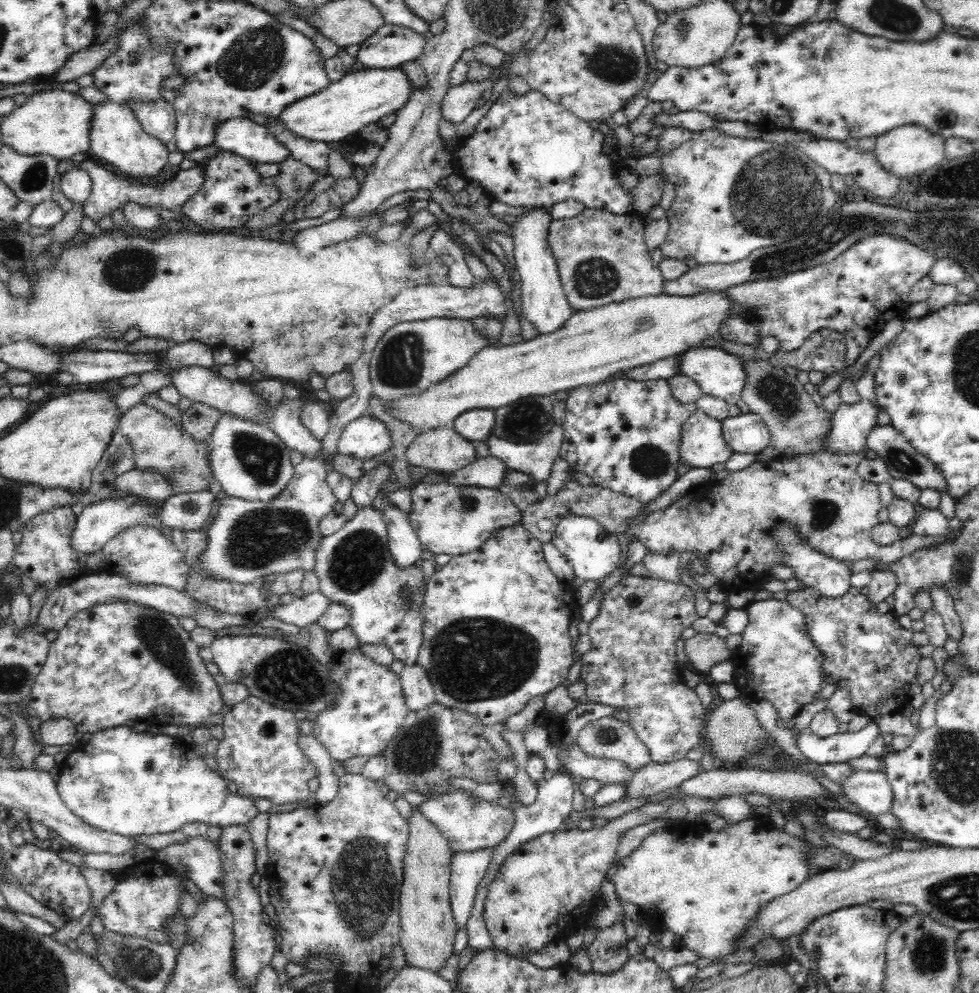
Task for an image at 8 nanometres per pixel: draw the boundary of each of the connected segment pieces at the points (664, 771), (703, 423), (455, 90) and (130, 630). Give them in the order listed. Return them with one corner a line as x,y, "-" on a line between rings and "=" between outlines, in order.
684,757
682,760
674,761
665,765
646,765
640,770
634,772
630,782
625,786
625,794
618,801
622,799
646,799
648,797
657,795
659,792
667,791
668,789
676,789
684,780
693,778
700,773
697,760
689,760
=
696,408
680,430
678,466
712,468
726,462
732,449
722,438
722,423
=
499,68
494,70
487,81
475,83
466,81
464,84
451,86
442,102
441,118
453,125
464,122
476,108
476,103
482,97
484,90
492,88
498,74
500,74
=
112,602
112,604
102,604
102,606
96,606
96,608
90,608
90,610
84,610
80,614
76,614
65,628
57,632
58,638
49,645
49,652
45,660
45,664
42,670
37,674
36,680
33,682
31,693
26,698
29,708
34,711
34,716
38,718
41,723
48,722
48,720
60,720
60,718
66,718
69,722
72,722
77,732
82,734
98,733
104,730
112,729
118,726
123,726
127,720
143,720
147,724
152,726
168,726
174,725
185,730
185,732
191,732
194,730
210,730
215,727
224,728
224,714
222,713
223,698
221,697
221,690
219,684
214,681
212,674
206,669
205,661
200,657
200,648
192,641
191,634
185,632
180,625
178,619
174,616
168,616
153,610
152,608
143,608
142,606
135,606
134,604
121,604
120,602

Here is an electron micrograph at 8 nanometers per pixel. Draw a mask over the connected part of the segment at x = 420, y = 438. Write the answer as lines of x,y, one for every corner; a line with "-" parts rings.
440,426
419,434
406,449
408,465
448,474
468,466
476,456
472,443
454,429

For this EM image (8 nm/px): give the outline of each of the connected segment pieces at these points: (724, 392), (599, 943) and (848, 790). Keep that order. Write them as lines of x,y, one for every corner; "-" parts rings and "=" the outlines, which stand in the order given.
698,346
688,349
676,357
678,366
676,366
675,376
684,376
690,378
698,387
703,395
719,398
727,402
730,407
740,400
740,392
744,387
745,374
744,367
740,359
732,353
722,351
718,347
=
624,925
599,928
586,950
593,964
592,972
605,975
618,972
629,959
626,951
628,941
=
854,771
841,786
844,788
846,798
856,804
860,810
875,816
886,814
887,812
891,813
894,793
892,785
884,772

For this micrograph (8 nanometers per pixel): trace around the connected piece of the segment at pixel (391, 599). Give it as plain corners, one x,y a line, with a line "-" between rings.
367,506
366,508
361,508
356,511
355,516
350,521
346,521
345,525
337,530
334,534
328,535
327,537
323,537
318,545
316,551
316,562
315,562
315,573
316,577
320,580
320,590
319,592
328,600
331,604
337,604
340,606
344,606
346,610
349,610
350,618
348,627
350,627
352,632
356,635
356,639
358,639
359,645
362,644
374,644
376,646
386,646
394,656
395,660
400,660
400,662
404,663
406,666
415,665
417,662
417,657
420,652
422,639
422,626
423,619
421,618
420,608
421,602
412,602
409,604
407,600
403,600
401,597
401,591
416,591
423,584
423,575
422,571
417,568
401,570
400,566
395,563
393,559
391,550
389,549
389,542
386,538
386,523
382,521
382,511
375,509
372,506

